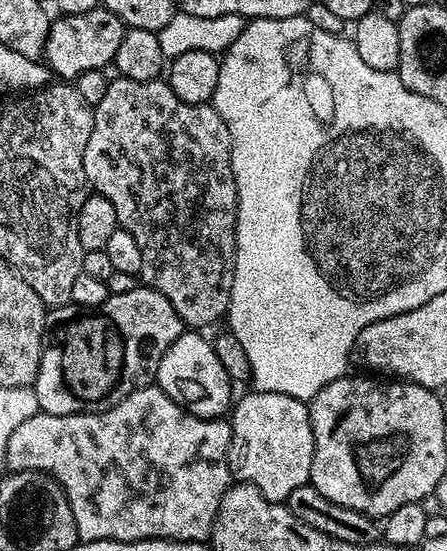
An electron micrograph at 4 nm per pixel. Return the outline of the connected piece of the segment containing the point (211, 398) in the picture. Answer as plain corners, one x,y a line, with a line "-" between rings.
184,332
177,336
177,340
173,340
173,344
169,344
165,356
161,356
161,364
155,373
155,382
159,389
165,392
165,396
169,396
177,404
181,404
181,408
185,408
191,414
195,414
199,418
222,419
233,406
231,378
227,375
226,364
219,359
218,352
211,347
210,340
202,338
199,334
202,333

